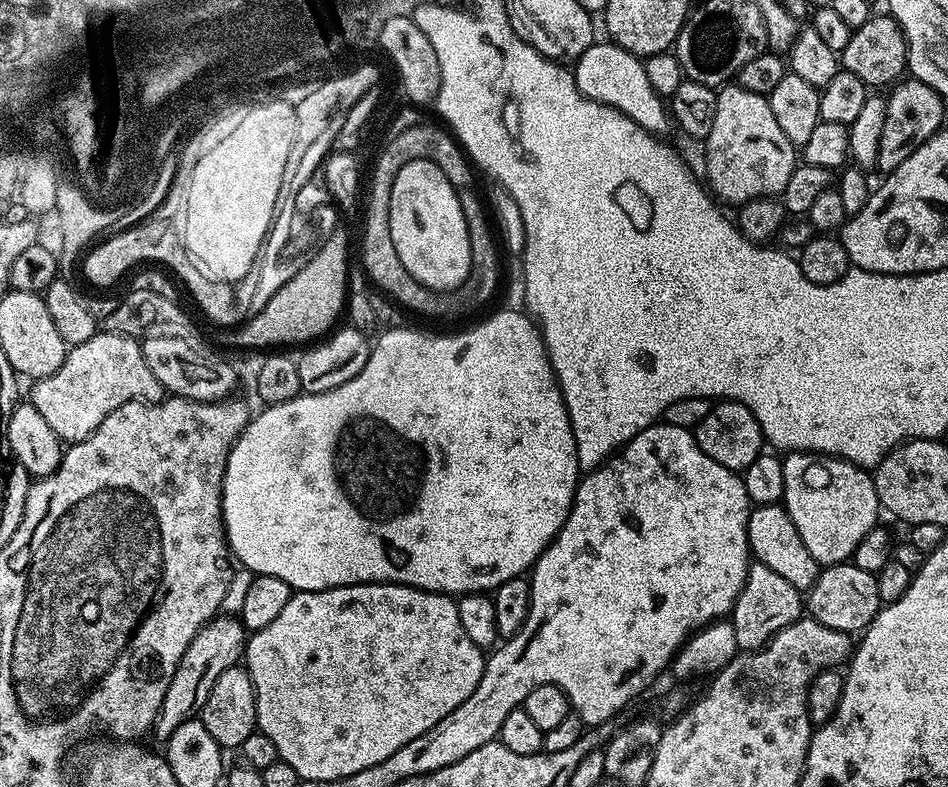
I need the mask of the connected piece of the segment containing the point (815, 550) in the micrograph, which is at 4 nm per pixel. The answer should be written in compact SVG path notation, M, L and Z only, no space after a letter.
M789 452L784 461L784 509L790 514L794 526L798 526L798 534L802 534L802 542L806 542L806 550L814 554L816 563L821 566L842 564L853 559L862 542L872 528L877 527L882 507L875 490L873 477L865 469L841 460L839 456L817 454L815 452Z

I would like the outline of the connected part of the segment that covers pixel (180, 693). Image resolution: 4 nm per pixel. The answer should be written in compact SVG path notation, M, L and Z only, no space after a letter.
M217 615L203 624L197 630L196 637L190 642L190 646L186 646L186 652L178 662L178 670L174 670L174 678L170 678L169 701L203 702L206 698L210 698L210 690L214 682L218 682L218 674L222 674L222 670L227 668L237 667L246 647L246 629L235 615L234 617L224 615Z

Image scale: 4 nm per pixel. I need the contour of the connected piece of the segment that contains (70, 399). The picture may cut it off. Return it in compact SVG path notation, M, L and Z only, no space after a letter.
M100 330L86 342L71 345L62 366L31 385L30 403L61 442L85 440L106 418L109 408L152 396L153 378L137 337Z

